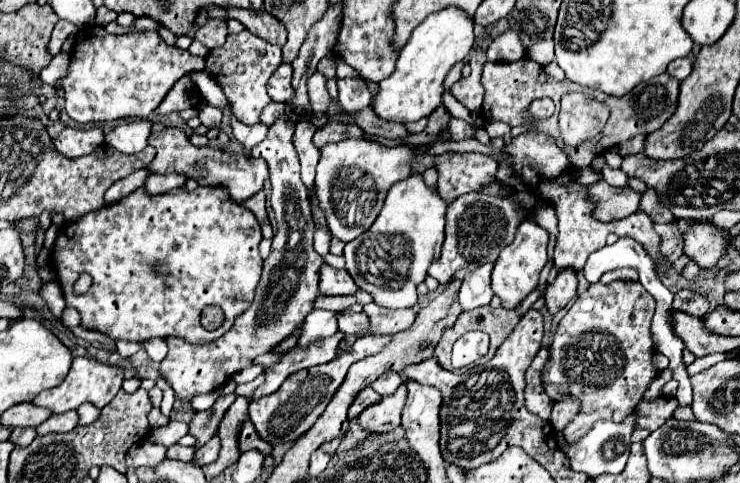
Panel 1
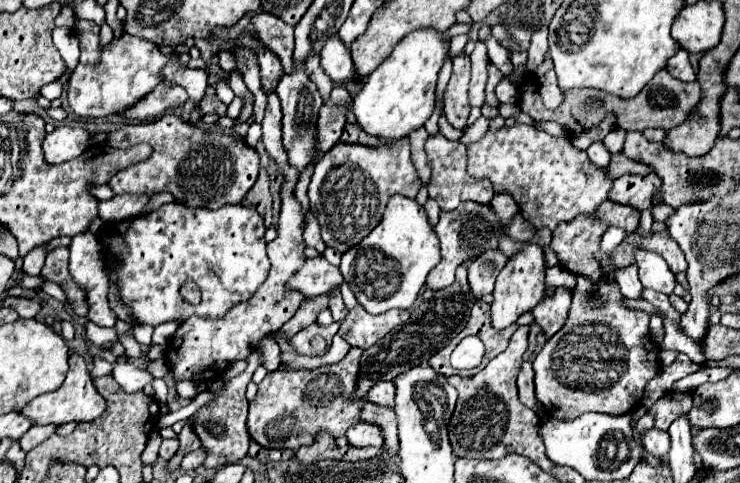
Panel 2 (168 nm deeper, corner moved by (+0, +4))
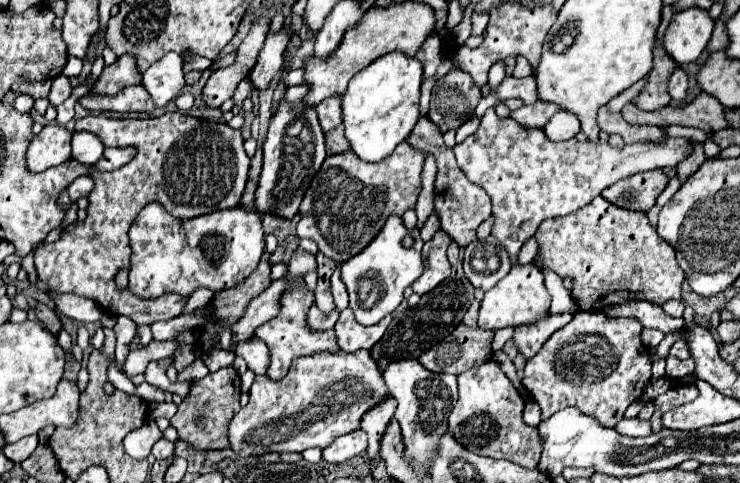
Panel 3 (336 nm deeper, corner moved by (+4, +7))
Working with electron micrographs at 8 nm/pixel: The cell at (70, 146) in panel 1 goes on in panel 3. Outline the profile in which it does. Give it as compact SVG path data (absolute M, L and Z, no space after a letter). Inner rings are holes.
M58 124L44 126L42 132L36 134L28 146L28 152L26 152L28 170L38 174L38 172L44 172L46 168L66 162L72 154L70 140L72 140L72 134L64 126L58 126Z

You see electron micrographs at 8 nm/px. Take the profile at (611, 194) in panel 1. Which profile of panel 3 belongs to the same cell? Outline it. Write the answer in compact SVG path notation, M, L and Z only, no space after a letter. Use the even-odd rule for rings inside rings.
M662 170L640 172L608 186L602 192L602 196L614 206L620 206L626 210L648 212L656 204L656 198L662 194L668 180L670 178Z

